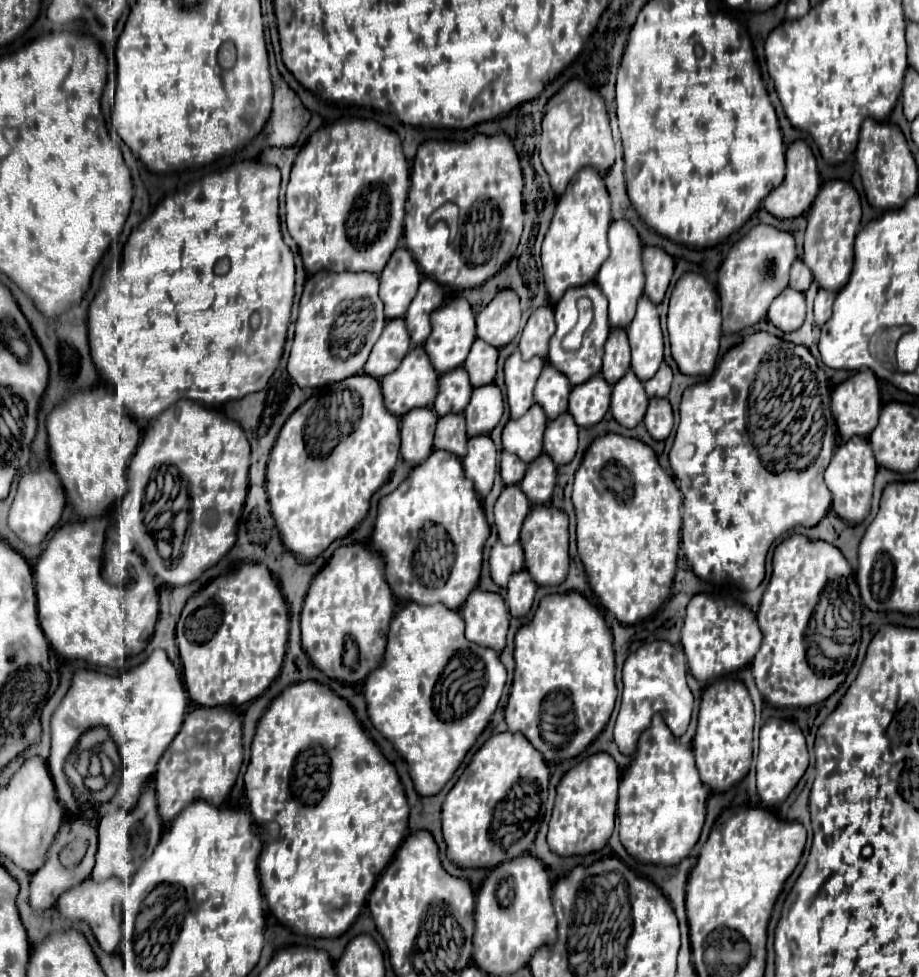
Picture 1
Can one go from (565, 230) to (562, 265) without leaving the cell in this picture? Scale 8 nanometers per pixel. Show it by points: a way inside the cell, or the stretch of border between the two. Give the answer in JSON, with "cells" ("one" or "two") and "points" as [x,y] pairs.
{"cells":"one","points":[[564,248]]}

